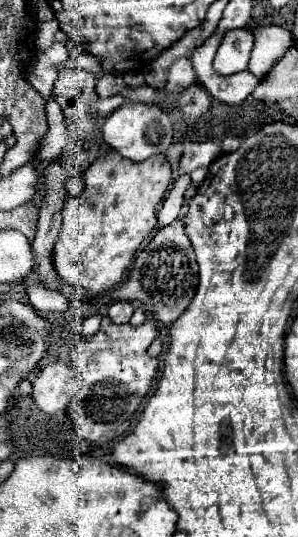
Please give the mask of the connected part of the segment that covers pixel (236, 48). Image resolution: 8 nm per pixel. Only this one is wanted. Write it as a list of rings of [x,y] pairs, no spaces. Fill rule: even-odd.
[[[245,28],[229,30],[215,54],[213,70],[217,74],[235,74],[247,70],[251,48],[253,48],[253,32]]]

